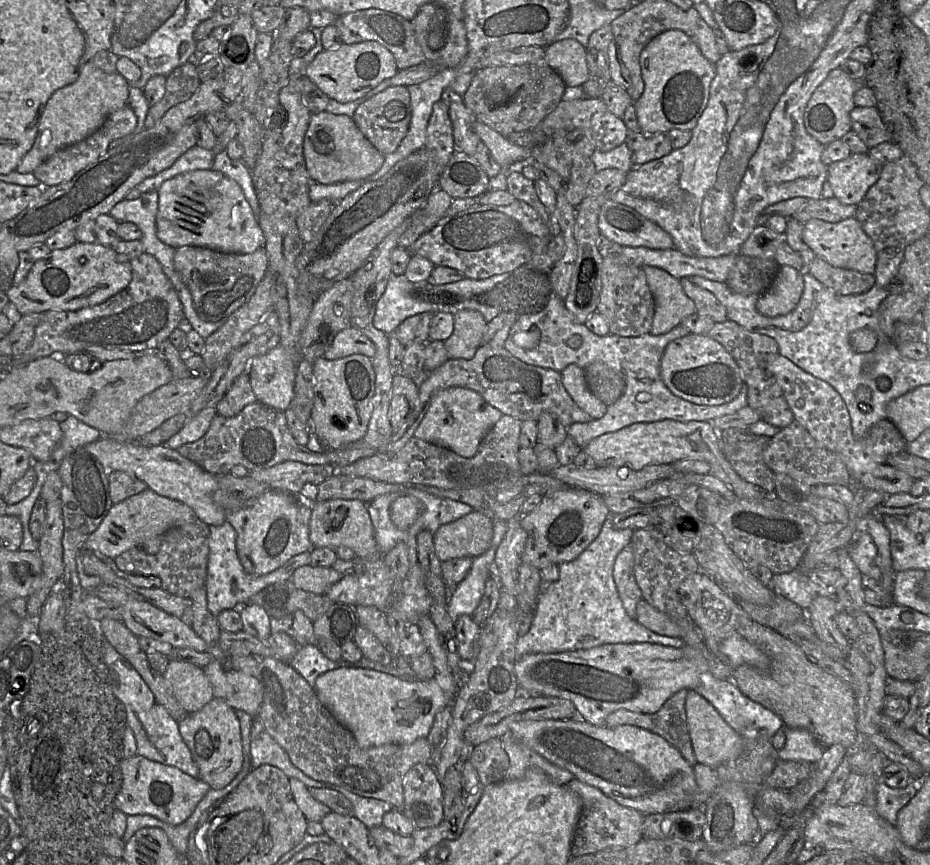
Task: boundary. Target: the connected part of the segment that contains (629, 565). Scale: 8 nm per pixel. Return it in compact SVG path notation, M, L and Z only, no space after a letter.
M631 544L626 546L616 557L613 566L613 578L623 607L631 619L636 620L637 604L642 600L633 572L634 559Z

